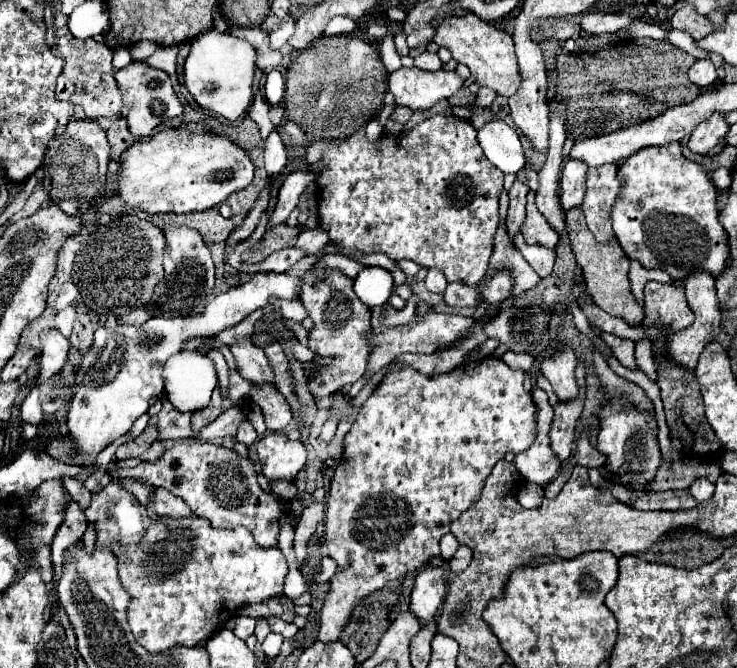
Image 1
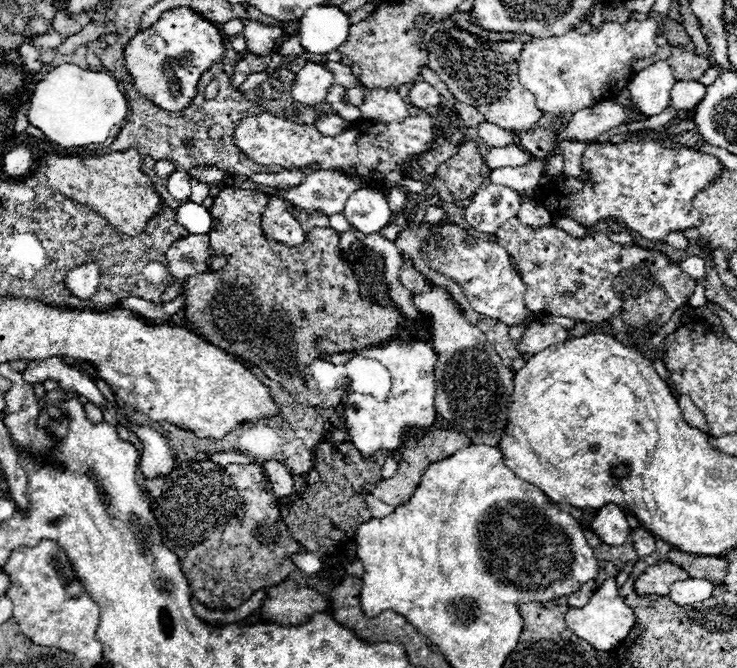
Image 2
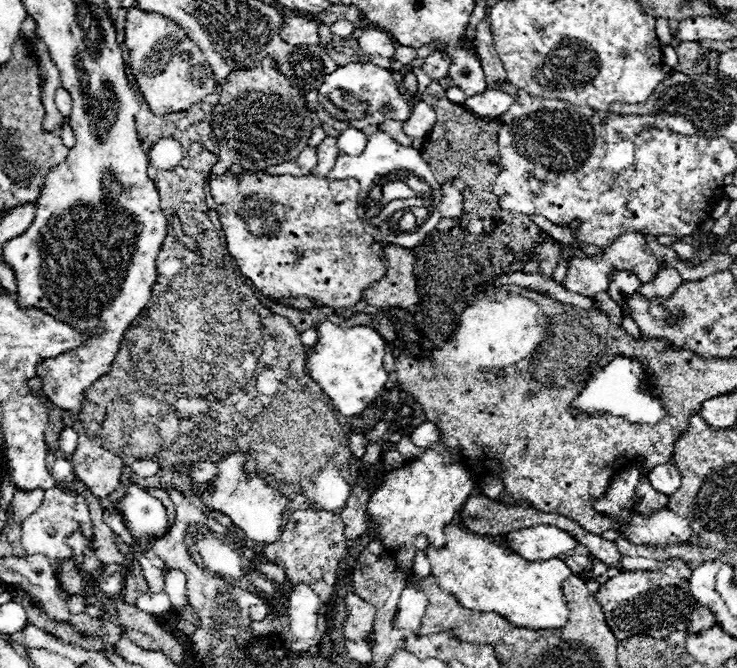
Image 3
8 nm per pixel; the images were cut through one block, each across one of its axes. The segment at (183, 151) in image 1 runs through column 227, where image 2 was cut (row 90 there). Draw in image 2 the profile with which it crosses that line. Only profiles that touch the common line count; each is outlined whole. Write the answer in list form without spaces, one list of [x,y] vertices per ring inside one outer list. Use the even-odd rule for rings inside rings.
[[[174,8],[160,16],[160,20],[140,30],[124,46],[124,66],[132,78],[134,88],[162,110],[178,112],[192,104],[198,94],[200,76],[224,56],[220,30],[192,8]]]

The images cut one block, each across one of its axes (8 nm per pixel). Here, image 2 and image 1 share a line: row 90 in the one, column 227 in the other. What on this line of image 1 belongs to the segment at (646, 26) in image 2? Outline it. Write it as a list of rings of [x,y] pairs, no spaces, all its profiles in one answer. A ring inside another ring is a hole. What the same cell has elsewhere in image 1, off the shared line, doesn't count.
[[[158,516],[148,528],[140,546],[130,546],[126,554],[120,552],[120,544],[112,544],[112,552],[118,556],[118,574],[122,586],[130,592],[132,604],[128,608],[128,624],[136,640],[148,652],[166,652],[176,644],[196,646],[208,640],[246,604],[264,602],[282,592],[284,578],[288,574],[288,564],[280,548],[262,548],[256,544],[254,536],[238,526],[234,530],[216,530],[208,520],[192,518],[166,518]]]

